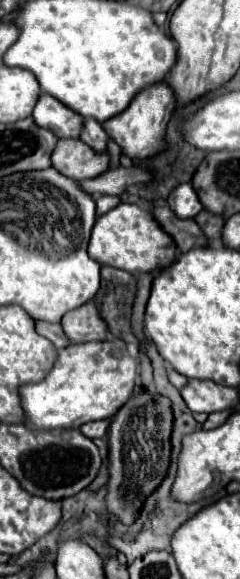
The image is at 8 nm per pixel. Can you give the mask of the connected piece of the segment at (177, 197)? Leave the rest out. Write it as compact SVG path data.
M180 184L176 190L172 190L168 196L168 204L178 218L194 218L202 210L200 200L190 184Z

